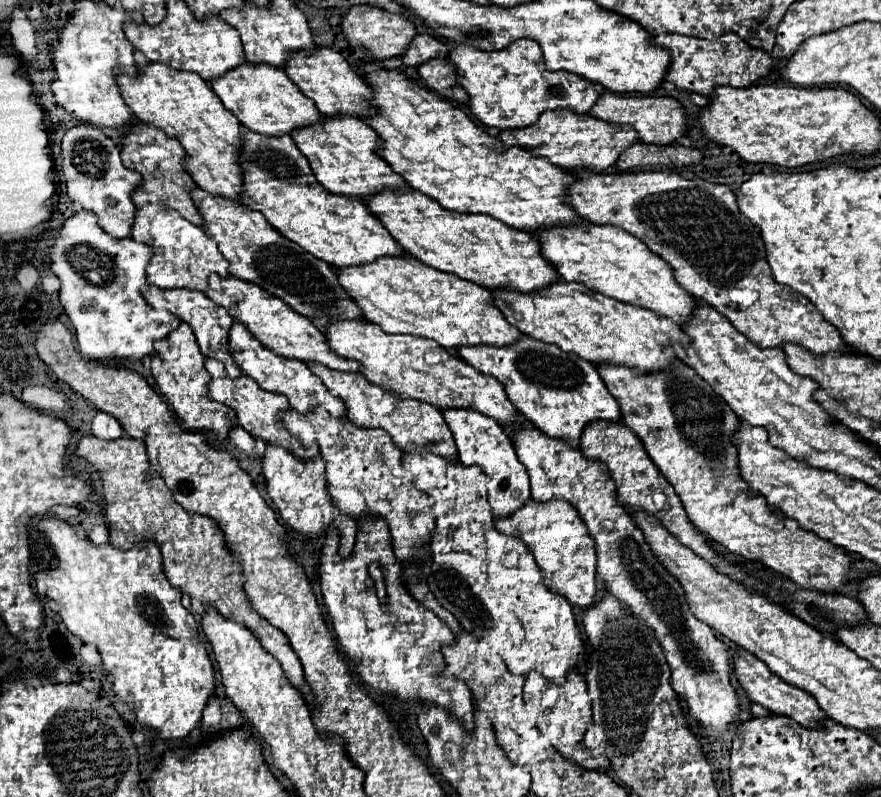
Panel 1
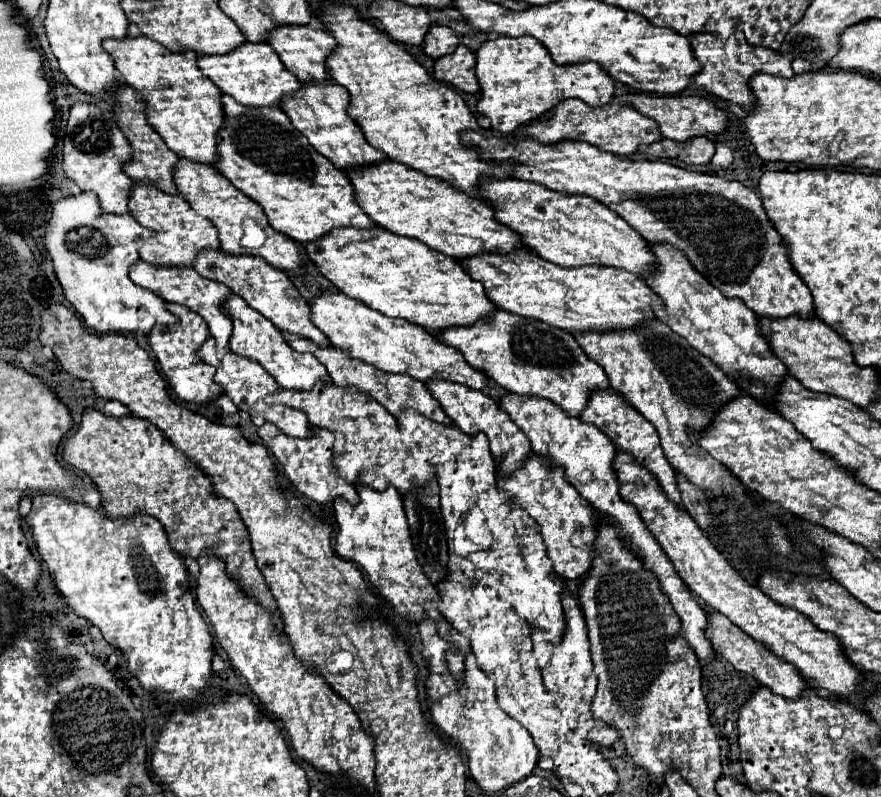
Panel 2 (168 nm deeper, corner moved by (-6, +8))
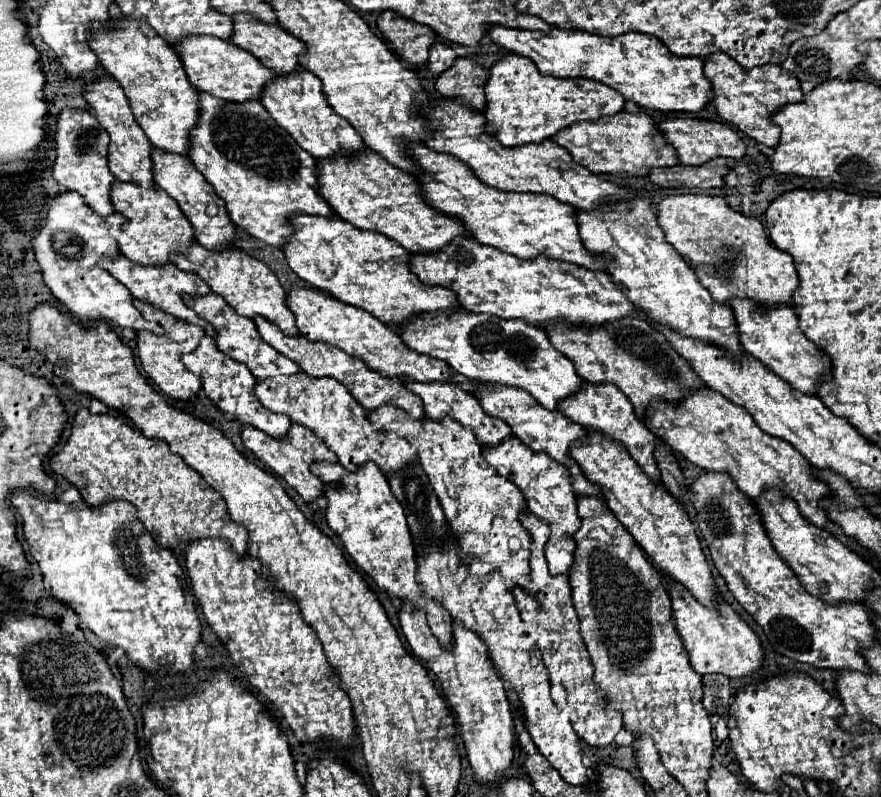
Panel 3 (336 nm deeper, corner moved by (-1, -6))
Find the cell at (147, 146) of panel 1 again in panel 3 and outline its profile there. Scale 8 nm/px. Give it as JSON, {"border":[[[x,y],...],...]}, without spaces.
{"border":[[[104,74],[98,80],[84,86],[84,98],[90,104],[94,116],[104,126],[104,130],[110,134],[110,146],[108,146],[108,164],[110,172],[124,182],[138,182],[140,186],[152,186],[152,158],[150,158],[150,140],[142,132],[142,128],[136,124],[132,110],[128,106],[128,98],[124,96],[124,90],[120,84],[110,76]]]}

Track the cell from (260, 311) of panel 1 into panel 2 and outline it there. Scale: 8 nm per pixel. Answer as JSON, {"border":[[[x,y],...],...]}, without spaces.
{"border":[[[203,250],[197,260],[193,262],[193,268],[215,282],[225,284],[233,294],[241,296],[251,308],[261,312],[267,320],[271,320],[281,332],[297,334],[301,338],[309,338],[311,342],[319,346],[331,346],[325,334],[311,322],[311,308],[309,304],[299,296],[297,288],[291,284],[287,274],[281,270],[271,268],[263,258],[257,256],[231,256],[221,250]]]}

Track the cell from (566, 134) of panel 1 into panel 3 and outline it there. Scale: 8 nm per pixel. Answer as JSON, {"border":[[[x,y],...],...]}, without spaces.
{"border":[[[620,112],[612,120],[602,118],[598,122],[576,122],[560,130],[552,140],[566,148],[574,162],[580,162],[580,166],[594,174],[630,174],[630,178],[640,178],[648,176],[652,168],[668,168],[680,162],[676,150],[664,140],[660,128],[646,112]]]}

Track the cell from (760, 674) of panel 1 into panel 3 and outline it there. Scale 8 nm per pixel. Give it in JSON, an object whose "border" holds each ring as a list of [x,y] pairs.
{"border":[[[674,578],[668,580],[670,600],[672,600],[672,618],[676,624],[676,630],[682,638],[682,644],[688,650],[692,668],[698,674],[724,674],[728,678],[740,678],[756,672],[762,664],[762,648],[758,642],[758,636],[750,630],[750,626],[732,610],[728,602],[724,602],[722,596],[718,596],[716,608],[702,606],[680,582]]]}

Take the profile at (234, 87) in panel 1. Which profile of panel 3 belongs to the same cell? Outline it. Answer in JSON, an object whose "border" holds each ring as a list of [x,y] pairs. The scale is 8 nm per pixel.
{"border":[[[182,38],[178,46],[174,46],[176,54],[182,60],[186,76],[190,84],[202,92],[208,92],[222,100],[246,102],[250,98],[260,98],[264,86],[274,80],[274,72],[266,68],[260,60],[250,56],[246,50],[234,46],[232,42],[222,42],[220,38]]]}

